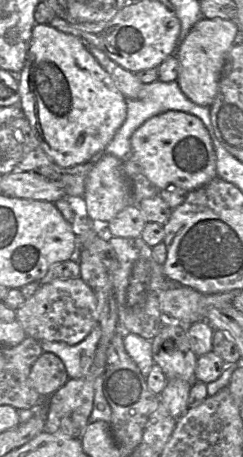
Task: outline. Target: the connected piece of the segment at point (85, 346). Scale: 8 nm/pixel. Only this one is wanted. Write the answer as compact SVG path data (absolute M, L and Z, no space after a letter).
M96 326L84 340L76 345L52 341L39 342L44 352L54 353L63 361L69 378L79 379L89 373L101 335L101 328Z

